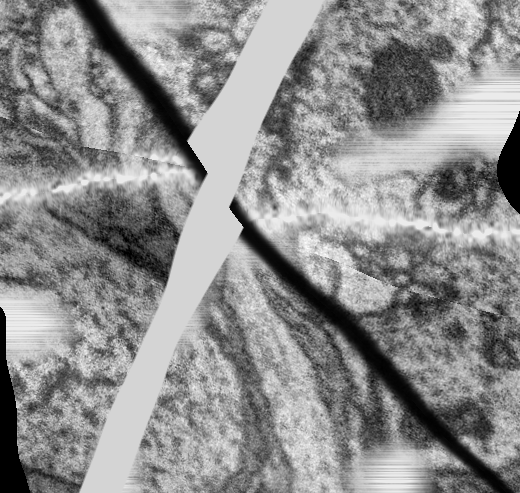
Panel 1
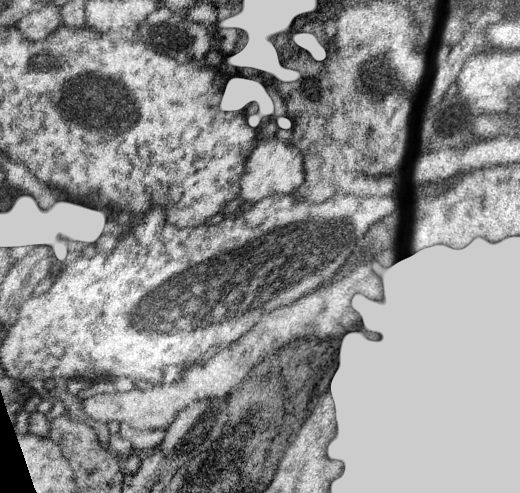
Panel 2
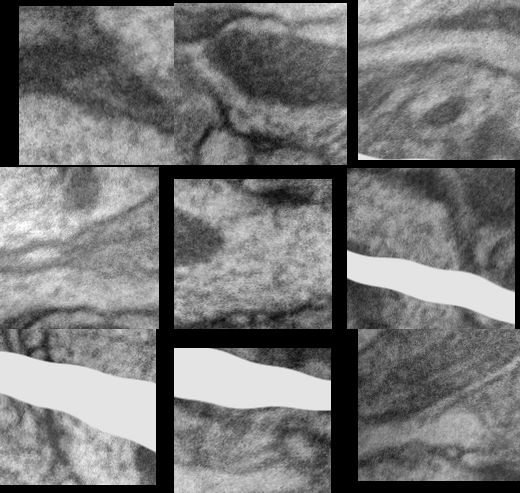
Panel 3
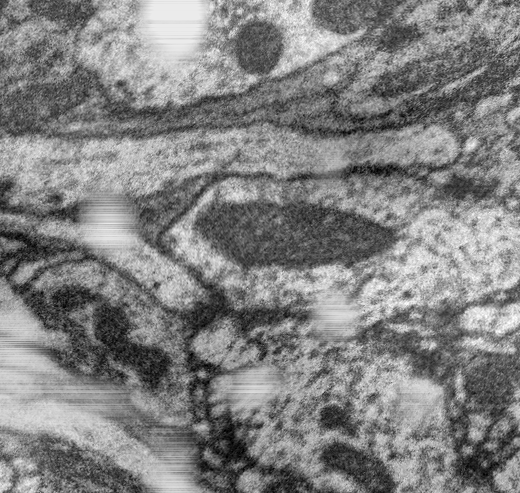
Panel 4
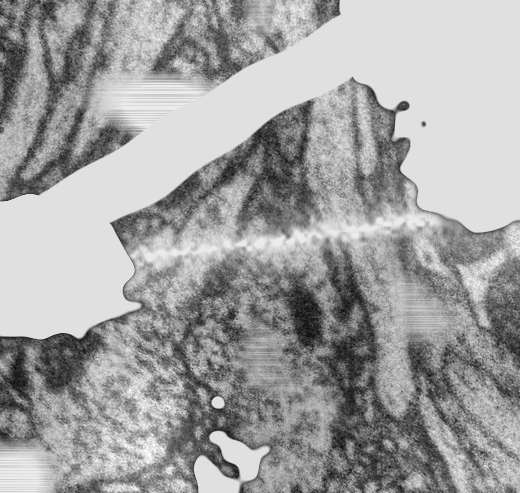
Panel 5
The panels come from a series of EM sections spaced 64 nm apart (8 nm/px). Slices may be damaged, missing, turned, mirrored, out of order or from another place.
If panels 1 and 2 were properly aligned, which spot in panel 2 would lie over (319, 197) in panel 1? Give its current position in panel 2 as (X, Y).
(191, 177)

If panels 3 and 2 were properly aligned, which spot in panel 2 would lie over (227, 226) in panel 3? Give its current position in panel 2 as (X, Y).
(132, 337)

